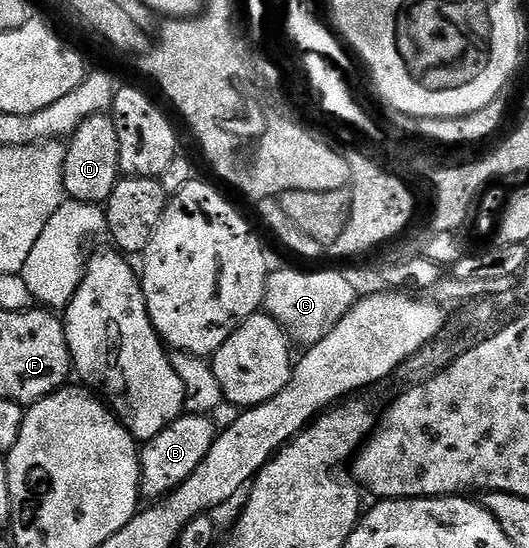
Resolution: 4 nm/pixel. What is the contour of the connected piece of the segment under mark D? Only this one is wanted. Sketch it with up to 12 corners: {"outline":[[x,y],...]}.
{"outline":[[108,113],[67,138],[65,193],[104,204],[121,177]]}

